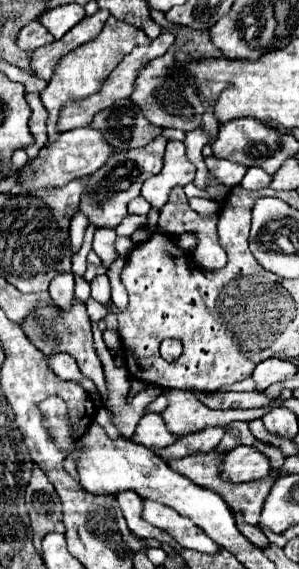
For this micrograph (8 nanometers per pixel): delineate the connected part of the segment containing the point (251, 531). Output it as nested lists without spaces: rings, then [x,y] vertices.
[[[233,510],[233,514],[235,514],[235,520],[237,520],[237,528],[239,528],[239,532],[241,532],[249,542],[253,542],[255,546],[261,546],[261,544],[269,542],[269,540],[265,538],[265,534],[263,534],[257,526],[249,526],[249,524],[243,520],[243,512]]]

